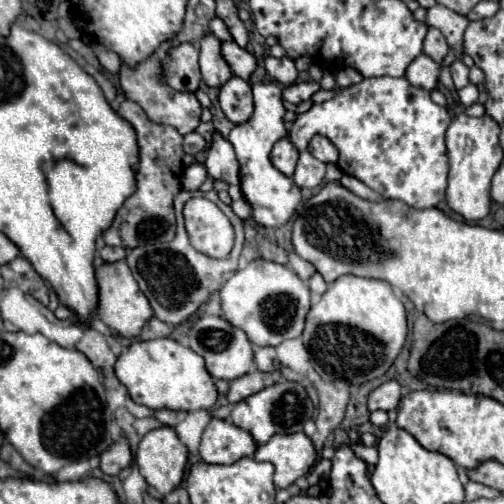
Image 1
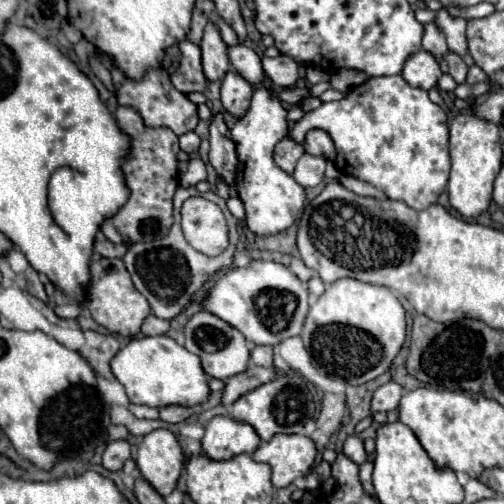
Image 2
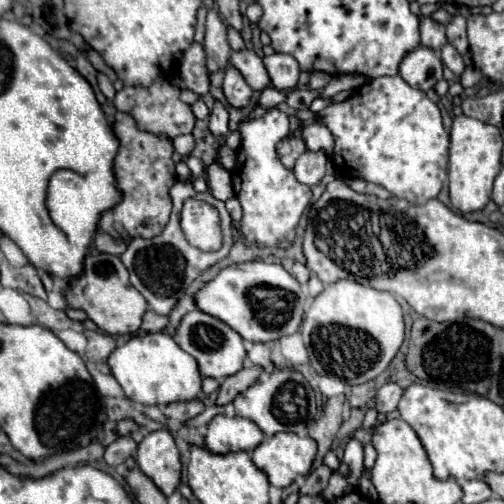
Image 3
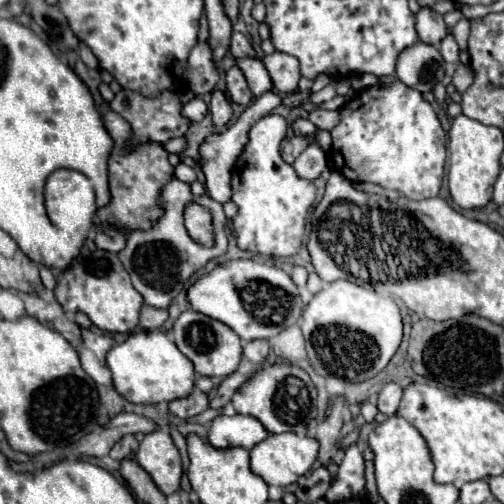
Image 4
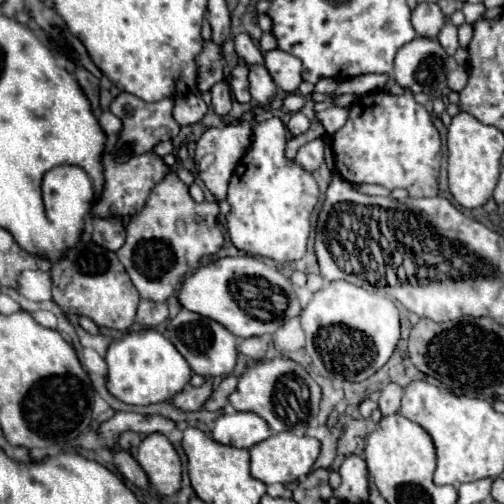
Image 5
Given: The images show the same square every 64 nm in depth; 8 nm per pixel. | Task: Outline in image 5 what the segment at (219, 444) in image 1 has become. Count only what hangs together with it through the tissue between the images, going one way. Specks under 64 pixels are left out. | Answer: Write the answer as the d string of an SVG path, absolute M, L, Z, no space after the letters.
M234 412L222 414L214 422L212 438L220 444L236 446L236 448L252 448L254 444L272 436L266 420L254 412Z

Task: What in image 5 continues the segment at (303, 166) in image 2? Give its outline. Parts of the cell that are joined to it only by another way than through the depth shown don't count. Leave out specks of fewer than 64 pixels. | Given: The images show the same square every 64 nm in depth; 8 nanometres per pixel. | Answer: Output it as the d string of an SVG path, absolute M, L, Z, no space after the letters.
M312 140L312 142L304 144L304 146L300 146L300 150L296 154L296 162L312 172L312 168L318 168L320 162L324 160L322 154L324 154L322 140Z

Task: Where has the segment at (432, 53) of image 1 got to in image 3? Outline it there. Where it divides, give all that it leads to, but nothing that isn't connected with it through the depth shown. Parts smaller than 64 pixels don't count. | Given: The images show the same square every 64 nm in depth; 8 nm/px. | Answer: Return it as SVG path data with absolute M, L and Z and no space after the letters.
M420 14L420 36L422 36L422 46L440 50L446 44L446 26L436 22L432 16Z

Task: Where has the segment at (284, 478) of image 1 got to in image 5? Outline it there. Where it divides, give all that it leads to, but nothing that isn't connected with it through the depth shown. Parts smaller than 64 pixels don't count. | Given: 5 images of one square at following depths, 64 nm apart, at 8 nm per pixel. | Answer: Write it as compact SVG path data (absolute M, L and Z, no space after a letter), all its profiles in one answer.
M280 432L274 434L256 446L250 448L250 458L252 458L252 478L264 482L264 484L288 484L298 480L300 476L308 474L312 470L312 464L316 462L320 454L320 440L310 438L310 436L296 436L294 432Z

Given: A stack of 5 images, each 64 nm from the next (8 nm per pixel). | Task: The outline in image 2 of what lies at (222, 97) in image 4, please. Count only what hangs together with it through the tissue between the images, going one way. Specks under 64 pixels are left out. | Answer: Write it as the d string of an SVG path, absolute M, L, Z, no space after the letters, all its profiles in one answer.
M214 114L210 122L210 164L218 176L222 176L228 184L234 184L236 162L236 144L228 138L224 116Z

